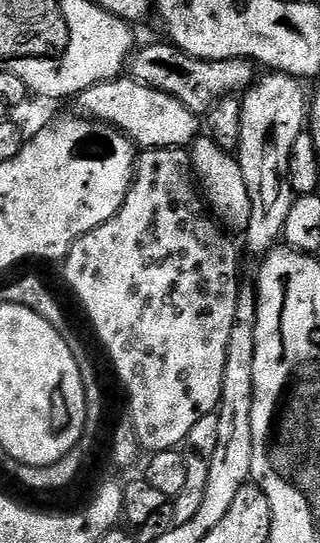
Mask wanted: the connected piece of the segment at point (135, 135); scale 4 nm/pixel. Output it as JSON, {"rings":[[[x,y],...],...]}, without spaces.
{"rings":[[[127,75],[89,87],[79,94],[77,104],[82,116],[104,121],[105,124],[119,129],[143,151],[187,147],[201,133],[200,118],[191,113],[185,103],[173,99],[173,95],[165,95],[165,91],[142,85],[140,81]]]}

